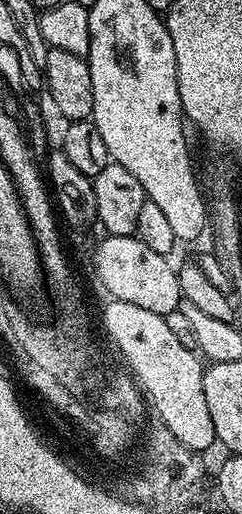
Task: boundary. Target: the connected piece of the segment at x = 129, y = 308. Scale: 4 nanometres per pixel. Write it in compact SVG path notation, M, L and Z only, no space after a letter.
M114 298L106 301L103 308L103 328L111 335L113 343L119 347L121 355L127 359L130 375L137 381L146 403L159 415L158 423L171 431L181 442L193 452L206 453L210 444L216 443L213 418L209 414L209 405L205 403L205 386L203 373L205 364L190 347L183 345L183 340L167 325L167 320L156 310L145 310L145 306L133 306L133 302L121 302Z

